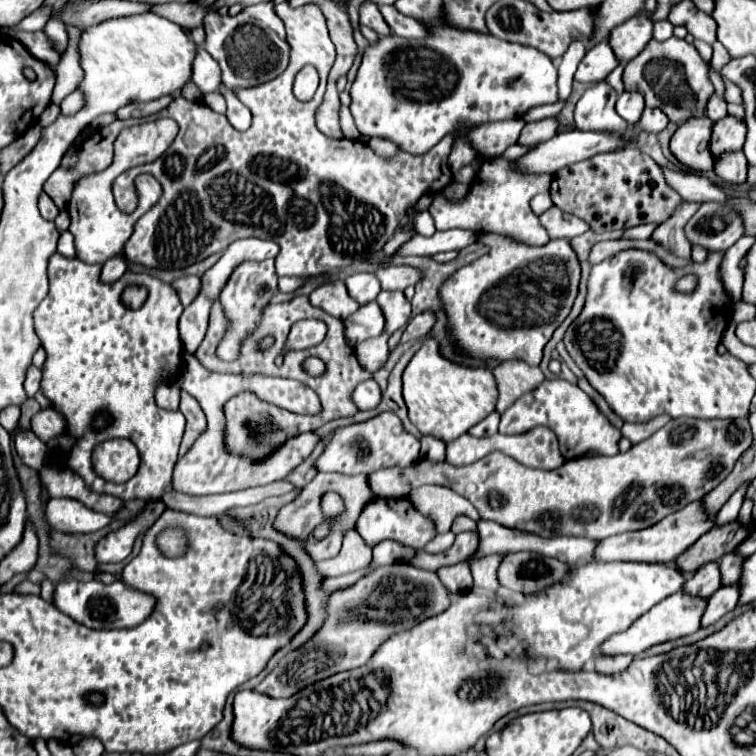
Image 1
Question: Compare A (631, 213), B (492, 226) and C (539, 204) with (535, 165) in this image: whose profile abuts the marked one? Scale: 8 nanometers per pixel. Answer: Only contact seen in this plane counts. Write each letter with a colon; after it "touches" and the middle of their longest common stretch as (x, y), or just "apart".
A: touches (586, 158)
B: touches (528, 173)
C: apart

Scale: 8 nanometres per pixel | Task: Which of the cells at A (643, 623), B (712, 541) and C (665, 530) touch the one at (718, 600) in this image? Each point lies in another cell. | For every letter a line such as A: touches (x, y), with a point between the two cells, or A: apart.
A: touches (702, 613)
B: apart
C: apart

